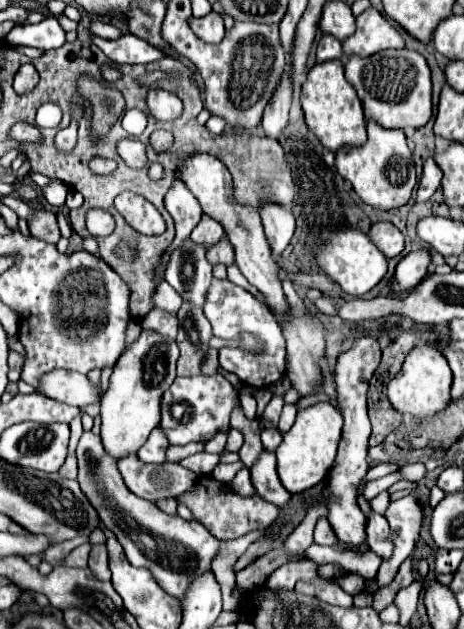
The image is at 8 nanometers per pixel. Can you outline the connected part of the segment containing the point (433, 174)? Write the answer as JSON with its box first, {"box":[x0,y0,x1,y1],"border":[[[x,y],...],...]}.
{"box":[417,157,441,201],"border":[[[433,157],[425,159],[423,163],[423,177],[421,177],[421,183],[419,183],[419,189],[417,189],[417,201],[427,201],[441,185],[441,169],[439,165],[433,161]]]}

